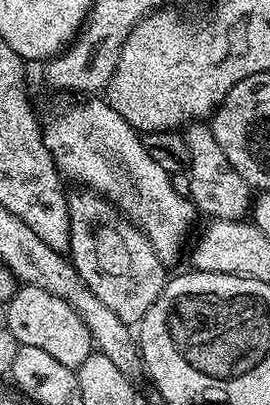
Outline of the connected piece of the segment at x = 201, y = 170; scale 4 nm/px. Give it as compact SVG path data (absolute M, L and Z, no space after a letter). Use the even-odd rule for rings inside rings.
M207 121L193 122L183 131L186 144L190 144L190 164L186 171L190 180L188 198L201 215L209 214L209 219L240 220L250 210L250 187L226 160L226 152L214 140L214 132Z

